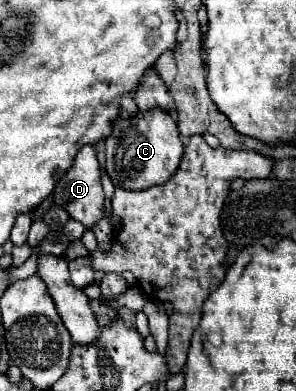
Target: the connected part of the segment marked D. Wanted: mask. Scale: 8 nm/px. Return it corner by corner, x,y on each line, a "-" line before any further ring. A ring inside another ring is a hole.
82,145
72,167
58,179
54,193
52,193
56,205
64,207
70,217
74,217
76,221
80,221
86,229
90,229
104,213
104,193
102,193
102,185
100,185
100,165
96,159
96,151
92,145

